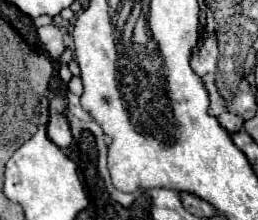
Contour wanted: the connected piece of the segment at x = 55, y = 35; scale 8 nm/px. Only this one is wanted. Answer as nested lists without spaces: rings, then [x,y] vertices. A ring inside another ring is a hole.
[[[47,25],[47,27],[39,27],[37,29],[37,35],[39,35],[39,41],[43,43],[45,51],[49,53],[51,59],[59,59],[65,45],[63,45],[63,33],[59,27],[55,25]]]

